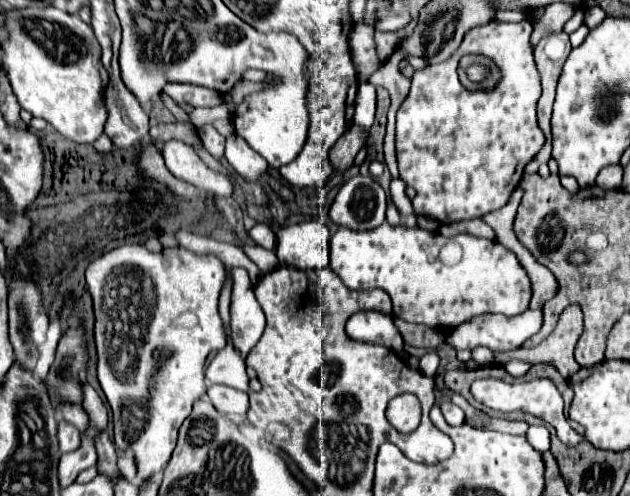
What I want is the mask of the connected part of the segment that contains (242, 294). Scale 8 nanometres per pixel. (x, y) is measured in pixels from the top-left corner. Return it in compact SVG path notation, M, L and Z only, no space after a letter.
M233 269L231 329L237 349L251 349L265 327L265 315L255 299L253 283L245 279L245 269Z

